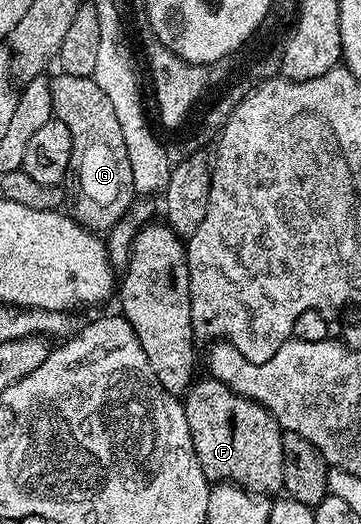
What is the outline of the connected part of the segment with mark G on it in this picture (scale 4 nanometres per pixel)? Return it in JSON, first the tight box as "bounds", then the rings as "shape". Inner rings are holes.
{"bounds":[50,72,132,234],"shape":[[[67,72],[50,80],[54,116],[72,134],[73,175],[78,175],[78,188],[82,196],[94,208],[73,209],[72,215],[82,227],[95,234],[109,233],[124,215],[123,209],[110,208],[132,188],[132,162],[128,162],[128,146],[124,146],[124,130],[120,130],[120,118],[108,102],[108,94],[100,90],[93,76],[73,76]]]}

